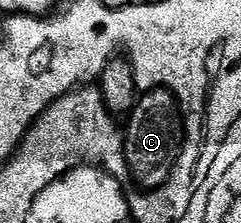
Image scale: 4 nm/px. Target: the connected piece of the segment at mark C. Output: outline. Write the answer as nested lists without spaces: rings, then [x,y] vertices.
[[[151,89],[139,96],[138,104],[128,118],[124,129],[124,158],[130,164],[130,173],[143,185],[143,190],[160,188],[172,177],[172,166],[179,160],[178,144],[182,141],[182,117],[178,114],[178,101],[169,89]]]

